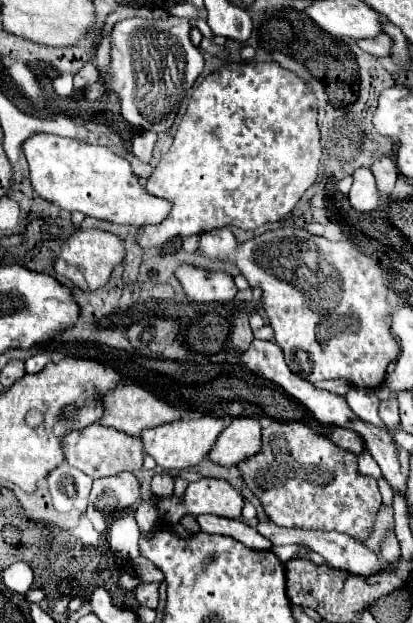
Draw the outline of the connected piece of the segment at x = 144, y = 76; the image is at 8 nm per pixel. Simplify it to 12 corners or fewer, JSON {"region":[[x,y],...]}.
{"region":[[189,20],[113,26],[99,82],[129,124],[173,126],[203,72]]}

